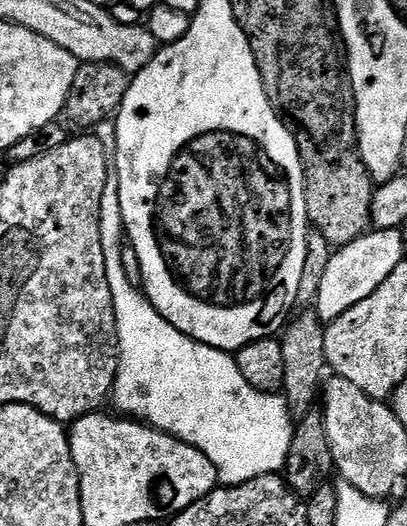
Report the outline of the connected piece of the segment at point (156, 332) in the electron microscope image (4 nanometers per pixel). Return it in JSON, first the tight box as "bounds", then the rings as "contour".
{"bounds":[98,171,294,486],"contour":[[[110,171],[106,175],[106,191],[102,191],[102,211],[100,212],[98,231],[102,234],[102,255],[106,255],[106,279],[110,283],[110,295],[114,299],[116,334],[120,340],[120,366],[116,372],[116,382],[112,385],[112,392],[110,394],[111,404],[116,404],[121,409],[117,410],[125,418],[147,423],[153,429],[161,429],[163,433],[168,433],[170,436],[178,438],[179,441],[185,441],[187,445],[192,445],[198,451],[202,451],[202,455],[206,455],[206,459],[210,459],[210,463],[214,463],[216,475],[221,486],[241,485],[250,479],[258,479],[267,473],[280,473],[284,466],[288,464],[288,452],[290,451],[292,431],[294,428],[294,418],[288,412],[288,402],[284,400],[283,396],[275,393],[263,393],[254,387],[250,387],[250,383],[246,383],[246,379],[242,379],[242,371],[238,371],[236,358],[231,352],[204,345],[200,341],[195,341],[193,337],[188,337],[182,331],[175,329],[149,303],[147,296],[134,283],[130,283],[130,279],[126,275],[128,262],[122,259],[122,247],[126,243],[126,234],[124,232],[124,220],[122,219],[122,199],[118,195],[118,175],[114,171]]]}

